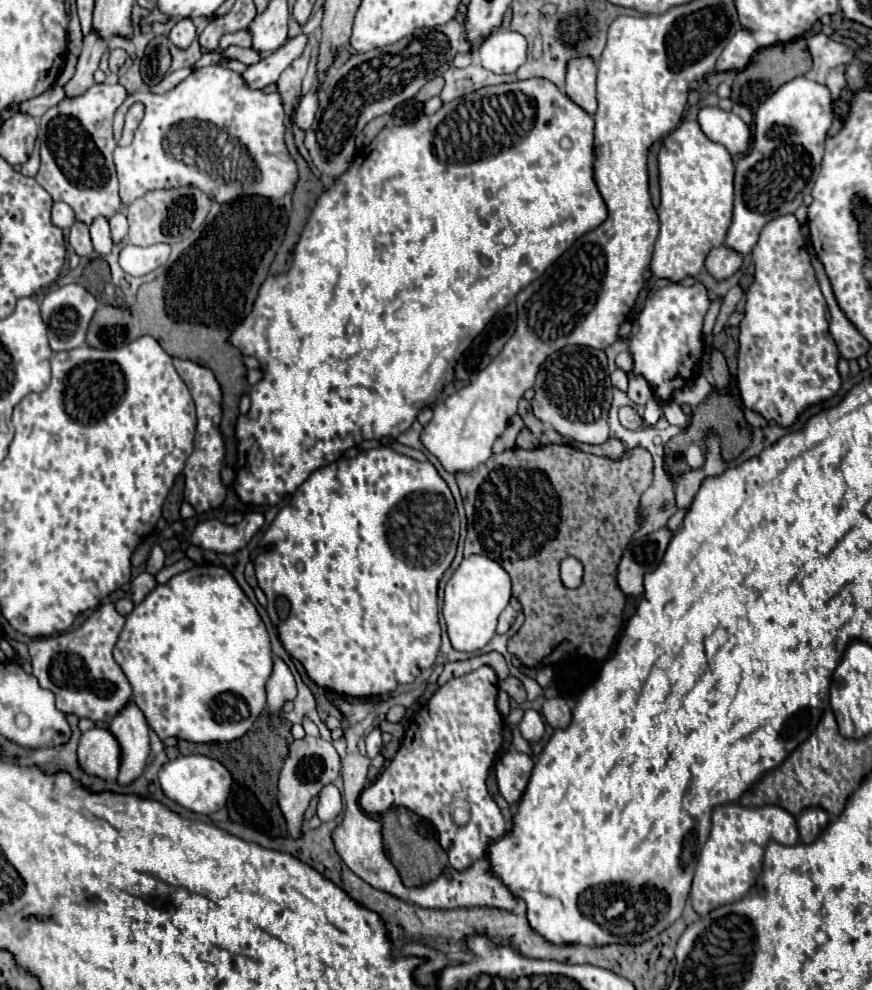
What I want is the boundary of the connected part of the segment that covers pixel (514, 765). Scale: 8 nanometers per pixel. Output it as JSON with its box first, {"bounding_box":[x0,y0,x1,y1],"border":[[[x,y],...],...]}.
{"bounding_box":[495,749,533,804],"border":[[[515,749],[502,753],[495,762],[498,790],[509,804],[517,804],[533,770],[533,760]]]}

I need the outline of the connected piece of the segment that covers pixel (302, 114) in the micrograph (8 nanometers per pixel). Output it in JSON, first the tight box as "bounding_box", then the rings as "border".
{"bounding_box":[295,90,319,132],"border":[[[311,90],[305,98],[301,98],[301,104],[299,104],[299,108],[297,108],[295,122],[297,122],[297,126],[299,126],[303,132],[307,132],[309,126],[313,124],[313,116],[315,116],[315,112],[317,112],[317,106],[319,106],[319,102],[317,102],[317,92],[315,92],[315,90]]]}

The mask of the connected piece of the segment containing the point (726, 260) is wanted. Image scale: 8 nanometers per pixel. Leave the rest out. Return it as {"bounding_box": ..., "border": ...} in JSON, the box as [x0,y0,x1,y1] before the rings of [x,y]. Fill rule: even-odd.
{"bounding_box":[705,246,743,280],"border":[[[717,246],[707,254],[705,260],[705,268],[717,278],[717,280],[725,280],[729,276],[733,276],[743,264],[743,254],[735,252],[729,246]]]}

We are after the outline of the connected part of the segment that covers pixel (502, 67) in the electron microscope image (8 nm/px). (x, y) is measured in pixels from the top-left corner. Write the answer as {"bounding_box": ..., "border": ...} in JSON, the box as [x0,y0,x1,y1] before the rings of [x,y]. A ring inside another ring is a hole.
{"bounding_box":[477,30,527,74],"border":[[[493,30],[477,48],[481,66],[495,74],[515,72],[527,54],[527,40],[515,30]]]}

